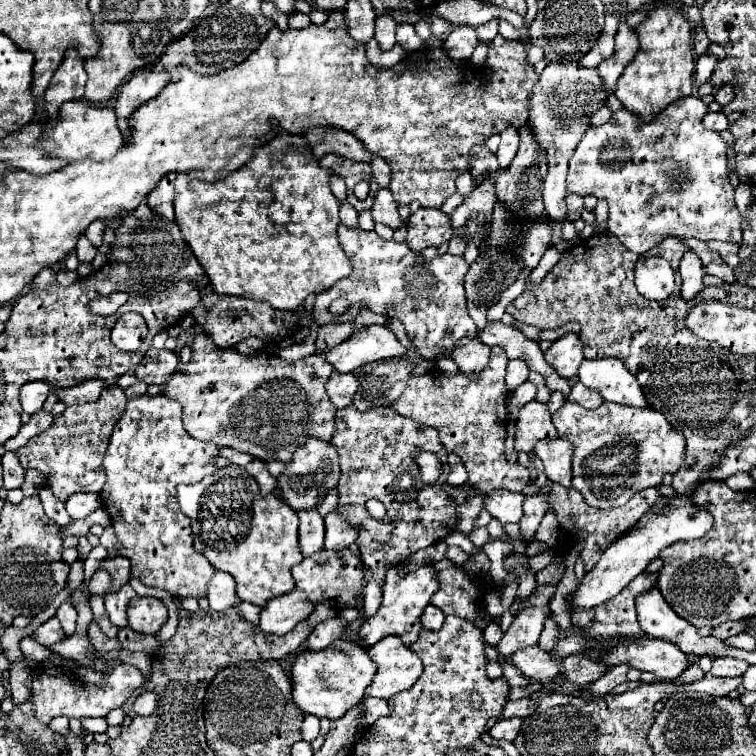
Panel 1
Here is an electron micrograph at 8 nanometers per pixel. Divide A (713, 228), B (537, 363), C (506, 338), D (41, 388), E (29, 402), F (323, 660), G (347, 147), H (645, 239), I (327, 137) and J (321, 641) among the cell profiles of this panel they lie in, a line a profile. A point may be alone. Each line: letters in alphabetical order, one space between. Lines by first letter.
A H
B C
D E
F
G I
J

